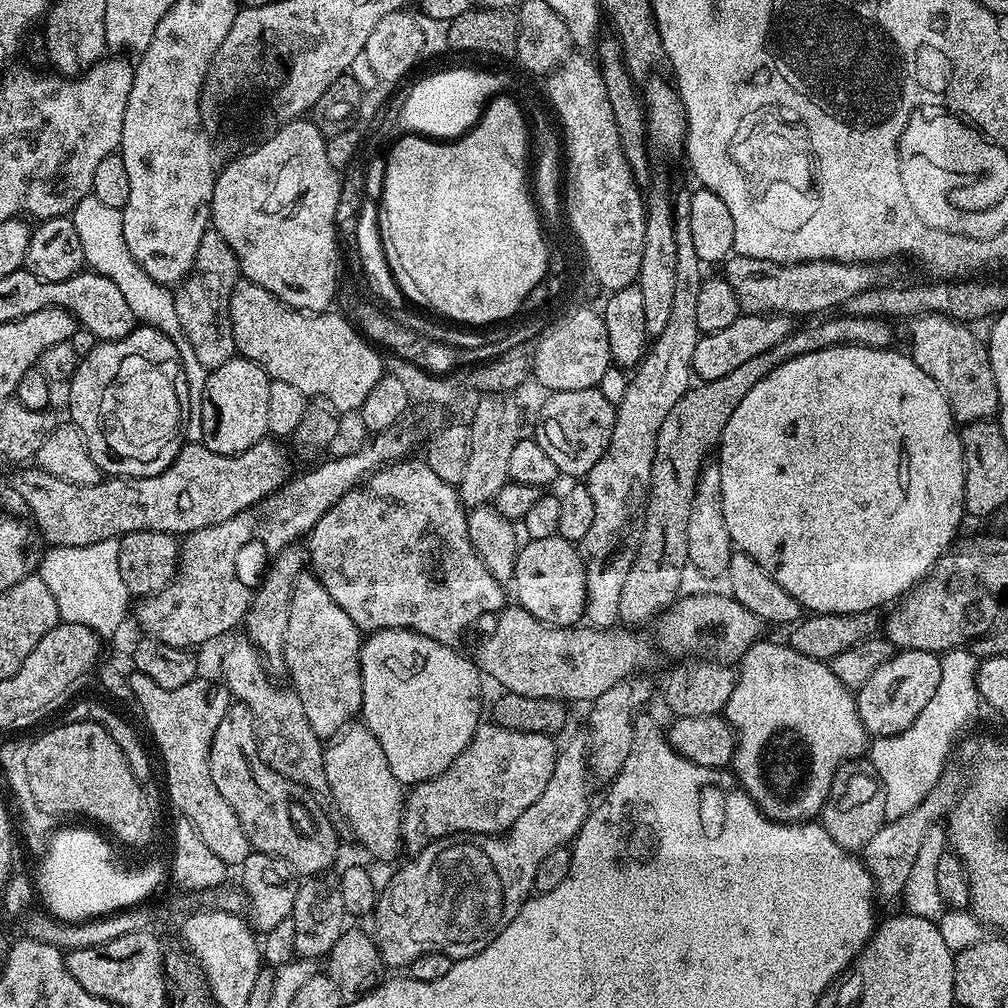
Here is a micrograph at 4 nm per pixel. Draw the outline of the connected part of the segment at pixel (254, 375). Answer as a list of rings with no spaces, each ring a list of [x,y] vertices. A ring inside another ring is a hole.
[[[239,354],[230,362],[222,362],[222,366],[211,369],[206,378],[205,390],[202,391],[202,443],[214,454],[236,456],[242,450],[250,450],[259,440],[269,435],[266,422],[266,406],[270,402],[270,386],[272,380],[254,362]]]

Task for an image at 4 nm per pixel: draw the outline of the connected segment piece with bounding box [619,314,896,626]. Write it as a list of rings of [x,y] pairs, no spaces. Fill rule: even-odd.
[[[840,314],[817,319],[820,320],[817,324],[808,324],[805,328],[797,327],[789,336],[782,338],[782,342],[742,362],[742,366],[730,370],[730,374],[725,374],[723,378],[693,383],[686,394],[674,402],[670,414],[666,414],[666,422],[662,422],[656,435],[654,466],[650,474],[643,526],[640,529],[639,549],[635,552],[634,562],[623,583],[622,593],[619,594],[621,623],[640,626],[636,624],[651,617],[653,619],[679,597],[684,572],[689,565],[687,523],[698,478],[706,467],[704,459],[719,449],[726,422],[730,422],[730,414],[738,410],[738,402],[742,402],[742,398],[754,390],[756,383],[762,382],[770,370],[778,370],[778,366],[794,358],[802,358],[802,354],[814,354],[834,346],[862,346],[870,350],[882,350],[895,345],[896,332],[888,325],[891,323],[885,317],[836,315]]]

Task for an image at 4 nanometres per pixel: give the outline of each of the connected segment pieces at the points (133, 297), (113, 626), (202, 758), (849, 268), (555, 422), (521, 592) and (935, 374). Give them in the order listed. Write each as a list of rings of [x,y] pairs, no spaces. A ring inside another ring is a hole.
[[[93,194],[80,200],[78,206],[70,214],[70,218],[74,222],[78,238],[81,239],[85,263],[91,271],[96,271],[114,282],[114,286],[125,295],[125,301],[129,303],[130,310],[133,310],[139,323],[145,327],[158,329],[160,333],[166,334],[174,342],[181,361],[184,356],[188,356],[188,352],[194,352],[194,350],[182,334],[176,310],[175,293],[167,285],[162,285],[150,278],[130,254],[125,235],[122,234],[121,214],[121,209],[114,209],[103,204]]]
[[[106,539],[102,542],[91,544],[88,547],[49,547],[41,553],[38,575],[45,582],[46,586],[49,587],[50,594],[52,594],[54,597],[55,605],[58,606],[59,616],[63,623],[90,626],[91,629],[95,630],[98,636],[102,638],[110,638],[112,634],[116,632],[118,626],[120,626],[122,621],[124,621],[124,619],[127,619],[130,610],[130,604],[128,608],[128,601],[130,601],[130,595],[120,575],[120,567],[118,565],[119,544],[119,539]]]
[[[134,671],[128,678],[131,699],[140,703],[144,720],[152,731],[152,740],[164,759],[164,776],[168,779],[168,796],[179,815],[198,830],[198,838],[210,846],[218,858],[229,866],[243,865],[248,853],[253,851],[246,838],[246,830],[238,822],[238,814],[230,810],[230,802],[218,794],[214,778],[210,778],[210,746],[214,742],[214,730],[218,722],[226,718],[226,710],[234,703],[234,697],[223,682],[197,678],[178,690],[162,690],[158,682],[146,678],[146,674]]]
[[[731,255],[723,261],[723,275],[730,290],[740,303],[741,313],[750,316],[783,314],[793,318],[808,316],[811,312],[824,314],[847,305],[854,294],[877,287],[875,267],[872,264],[843,264],[837,260],[808,260],[804,264],[775,264],[762,258]]]
[[[599,387],[586,390],[566,390],[553,392],[549,400],[540,408],[540,417],[536,420],[534,438],[547,456],[554,462],[557,473],[572,478],[587,477],[588,472],[606,454],[610,438],[614,434],[616,405],[602,396]]]
[[[558,535],[528,540],[525,545],[517,551],[511,578],[511,583],[516,584],[515,603],[544,624],[553,624],[556,628],[579,625],[586,616],[584,560],[579,547]]]
[[[921,316],[913,324],[916,325],[912,328],[911,358],[934,378],[934,382],[938,382],[938,390],[946,394],[952,417],[961,425],[993,419],[1000,411],[1000,399],[987,343],[981,337],[979,340],[967,323],[946,316]]]

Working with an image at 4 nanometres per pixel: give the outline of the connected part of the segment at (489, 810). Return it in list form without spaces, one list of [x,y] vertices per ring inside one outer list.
[[[481,722],[472,741],[454,762],[433,780],[415,785],[407,793],[402,818],[403,843],[419,850],[435,840],[459,834],[503,834],[538,798],[554,774],[557,741],[551,736],[506,730]]]

